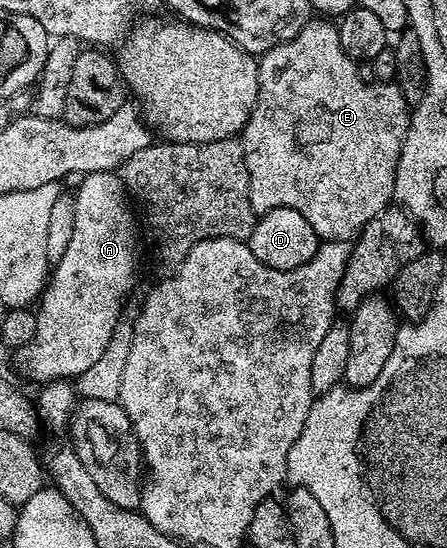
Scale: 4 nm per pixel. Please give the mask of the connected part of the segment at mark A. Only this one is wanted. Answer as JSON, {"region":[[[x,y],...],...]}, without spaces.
{"region":[[[108,170],[85,175],[79,182],[82,183],[78,191],[72,194],[76,228],[72,228],[72,241],[58,261],[62,265],[62,330],[42,330],[42,334],[36,334],[30,343],[17,351],[23,372],[35,378],[38,384],[74,380],[104,355],[122,313],[123,301],[136,285],[138,230],[134,227],[134,214],[130,211],[125,182],[117,173]]]}

